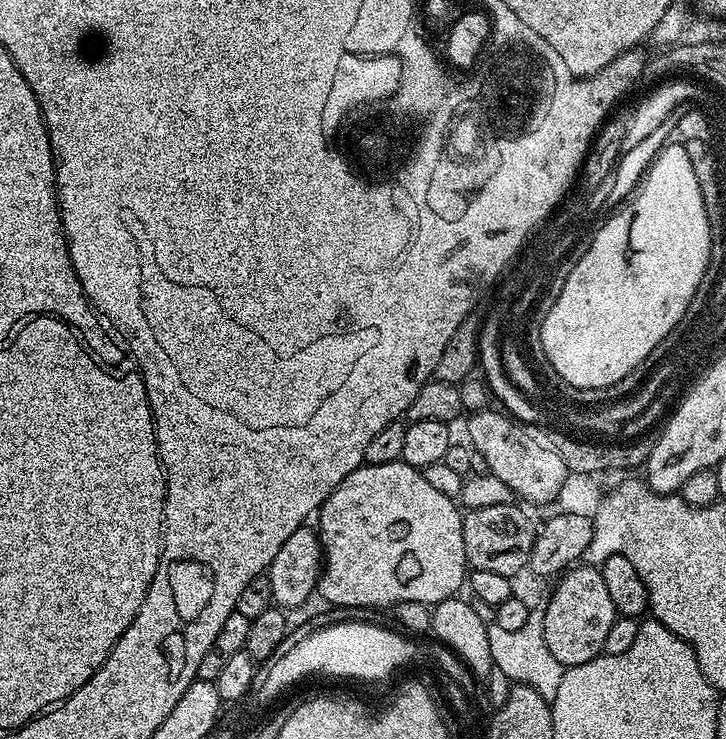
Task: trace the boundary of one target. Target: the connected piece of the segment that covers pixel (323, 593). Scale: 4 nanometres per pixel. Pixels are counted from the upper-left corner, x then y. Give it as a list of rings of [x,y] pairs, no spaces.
[[[403,459],[385,464],[364,464],[355,468],[344,481],[337,486],[330,494],[330,498],[324,501],[318,513],[318,535],[322,549],[322,571],[318,585],[318,596],[321,596],[328,606],[341,608],[342,606],[362,606],[363,608],[391,609],[402,602],[422,602],[429,606],[448,600],[451,596],[457,595],[466,584],[466,573],[469,571],[466,550],[462,542],[462,526],[464,518],[456,500],[446,498],[439,490],[434,490],[430,482],[426,482],[421,469],[404,463]]]

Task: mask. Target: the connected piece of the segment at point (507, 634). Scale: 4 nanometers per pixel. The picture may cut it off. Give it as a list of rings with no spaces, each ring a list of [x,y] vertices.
[[[544,600],[536,603],[533,601],[528,612],[527,623],[522,626],[522,629],[505,630],[494,622],[489,625],[487,634],[493,667],[510,678],[509,681],[529,685],[537,689],[544,699],[551,700],[558,692],[565,667],[547,649],[544,626],[547,604],[547,601]]]

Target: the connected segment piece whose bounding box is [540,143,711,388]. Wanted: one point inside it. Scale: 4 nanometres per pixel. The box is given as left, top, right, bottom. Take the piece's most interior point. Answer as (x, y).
(642, 268)

